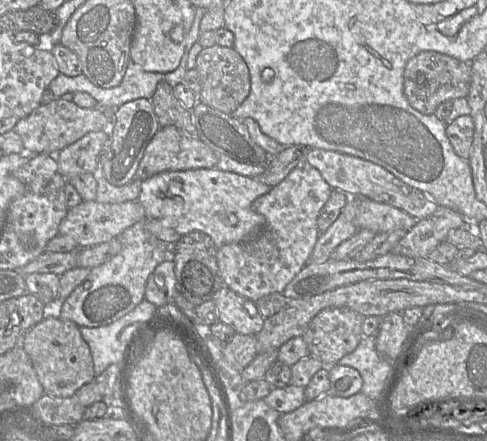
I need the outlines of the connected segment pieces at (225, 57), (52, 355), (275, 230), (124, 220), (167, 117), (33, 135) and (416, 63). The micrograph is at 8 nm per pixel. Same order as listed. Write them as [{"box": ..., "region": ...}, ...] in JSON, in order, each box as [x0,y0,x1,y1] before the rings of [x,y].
[{"box":[196,44,250,115],"region":[[[218,44],[203,48],[196,59],[200,78],[201,91],[198,102],[220,112],[231,115],[250,93],[250,76],[247,64],[233,47],[222,47]]]},{"box":[21,311,94,397],"region":[[[51,311],[22,336],[21,346],[30,357],[45,394],[49,396],[70,397],[84,384],[94,380],[91,351],[81,336],[79,326]]]},{"box":[217,164,332,301],"region":[[[304,164],[295,167],[287,177],[252,203],[254,211],[265,219],[265,227],[255,238],[247,242],[231,243],[217,249],[217,264],[225,286],[252,301],[271,293],[282,293],[286,285],[308,263],[320,235],[317,219],[322,207],[329,199],[332,188],[314,167]]]},{"box":[58,200,145,248],"region":[[[96,200],[83,201],[67,211],[58,232],[62,236],[72,238],[78,244],[78,248],[85,248],[116,238],[145,217],[145,209],[138,200],[118,204],[100,203]]]},{"box":[151,81,198,138],"region":[[[160,81],[151,98],[151,102],[161,128],[174,126],[188,136],[198,138],[198,132],[192,119],[192,112],[177,99],[174,87],[166,81]]]},{"box":[12,98,114,155],"region":[[[57,98],[48,104],[41,104],[27,117],[19,119],[12,130],[21,137],[26,153],[54,155],[89,132],[109,130],[112,122],[114,122],[114,111],[82,108],[73,101]]]},{"box":[403,51,471,115],"region":[[[423,51],[406,64],[403,74],[403,91],[412,108],[422,114],[432,115],[446,100],[467,98],[471,80],[471,63],[462,62],[439,52]]]}]

